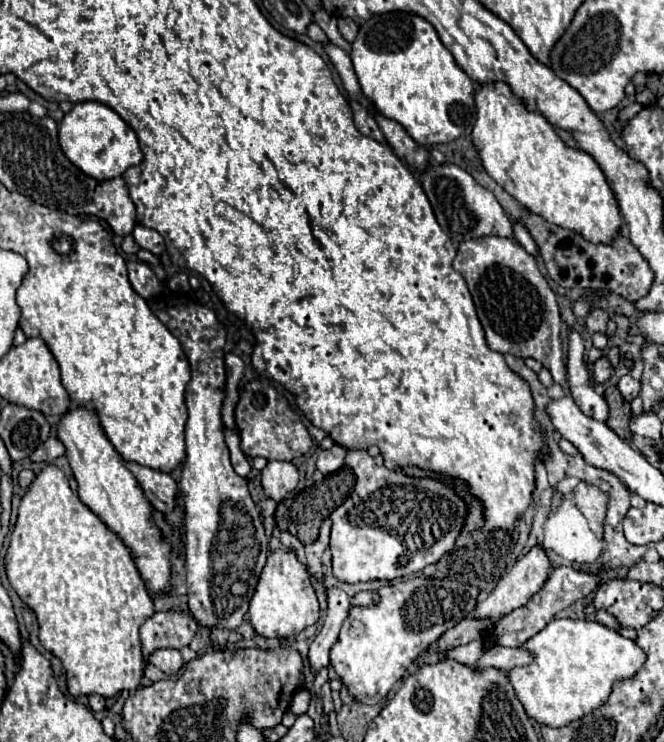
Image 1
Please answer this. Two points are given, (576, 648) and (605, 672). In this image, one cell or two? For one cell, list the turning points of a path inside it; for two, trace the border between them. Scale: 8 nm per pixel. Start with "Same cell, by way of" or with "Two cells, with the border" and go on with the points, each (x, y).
Same cell, by way of (596, 671)

